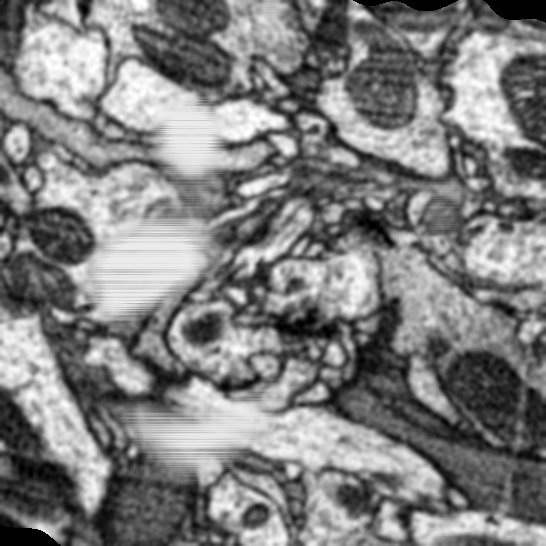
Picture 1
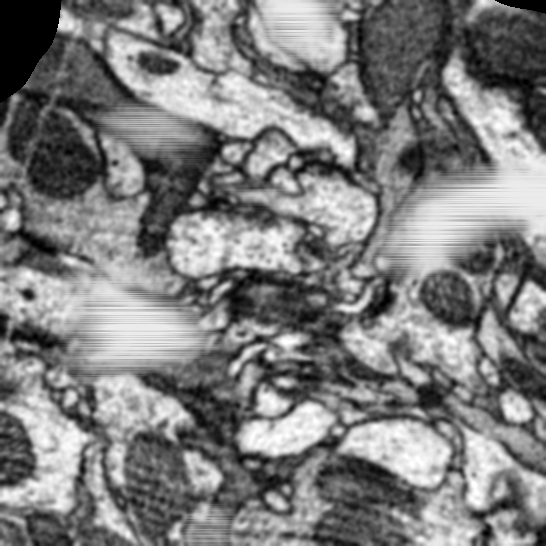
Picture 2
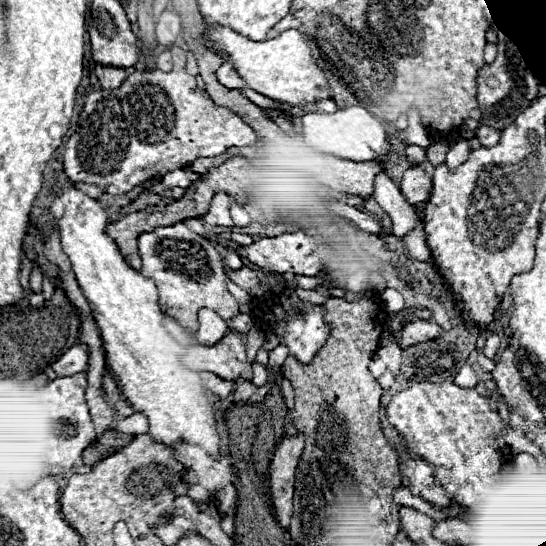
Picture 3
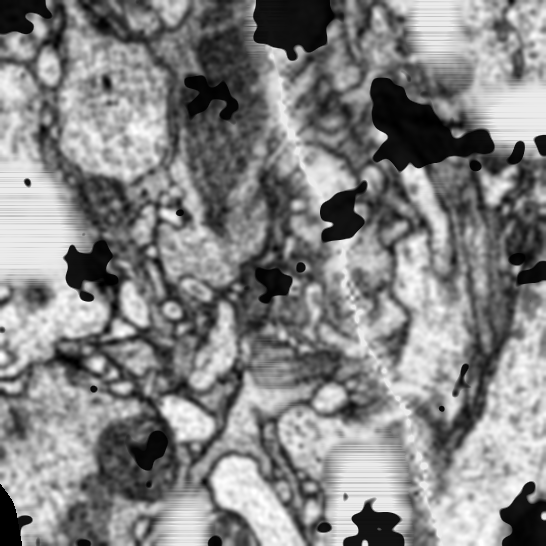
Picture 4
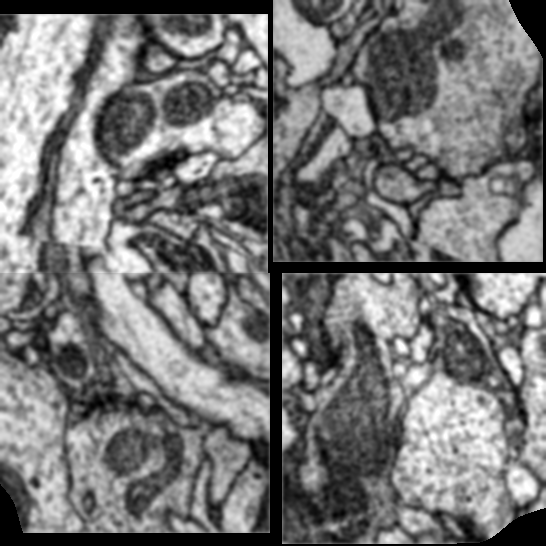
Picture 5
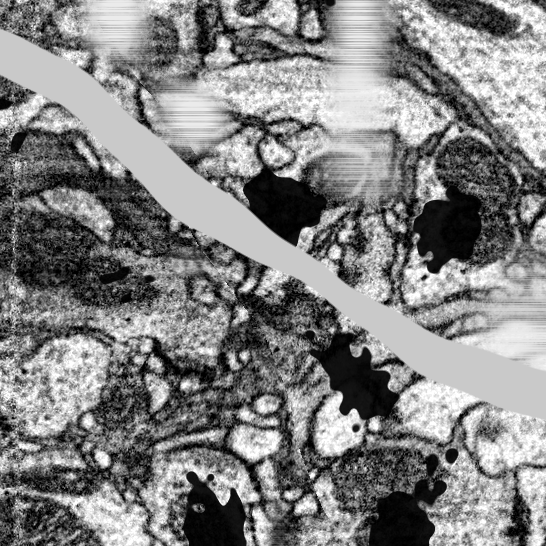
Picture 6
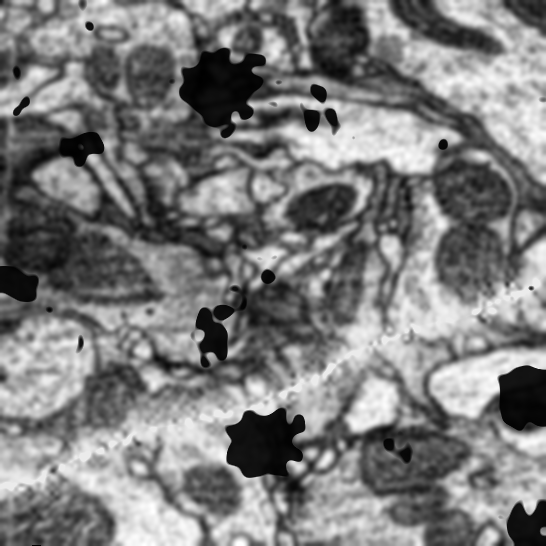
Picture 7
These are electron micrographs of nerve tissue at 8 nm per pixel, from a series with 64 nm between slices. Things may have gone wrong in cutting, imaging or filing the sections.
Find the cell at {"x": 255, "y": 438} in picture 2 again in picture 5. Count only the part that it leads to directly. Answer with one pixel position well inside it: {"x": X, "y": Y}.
{"x": 350, "y": 105}

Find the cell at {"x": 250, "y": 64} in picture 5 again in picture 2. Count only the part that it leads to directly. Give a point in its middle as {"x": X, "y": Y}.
{"x": 436, "y": 293}

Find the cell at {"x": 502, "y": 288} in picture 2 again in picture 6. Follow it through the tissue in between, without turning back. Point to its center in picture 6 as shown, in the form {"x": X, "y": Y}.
{"x": 531, "y": 205}

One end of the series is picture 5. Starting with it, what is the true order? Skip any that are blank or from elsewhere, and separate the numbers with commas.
5, 4, 7, 6, 3, 1, 2

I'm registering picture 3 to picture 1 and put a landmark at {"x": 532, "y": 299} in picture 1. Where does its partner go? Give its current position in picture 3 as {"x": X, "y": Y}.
{"x": 426, "y": 476}

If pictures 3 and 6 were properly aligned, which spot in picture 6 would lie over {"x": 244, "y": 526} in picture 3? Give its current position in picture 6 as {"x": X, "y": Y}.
{"x": 63, "y": 152}

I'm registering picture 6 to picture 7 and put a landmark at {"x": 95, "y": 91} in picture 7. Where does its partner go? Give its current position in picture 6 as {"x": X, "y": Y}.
{"x": 117, "y": 78}

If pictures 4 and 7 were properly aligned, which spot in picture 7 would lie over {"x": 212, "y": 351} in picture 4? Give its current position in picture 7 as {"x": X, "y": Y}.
{"x": 305, "y": 365}

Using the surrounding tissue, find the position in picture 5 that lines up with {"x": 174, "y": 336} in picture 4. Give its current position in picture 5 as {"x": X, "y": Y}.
{"x": 355, "y": 202}

